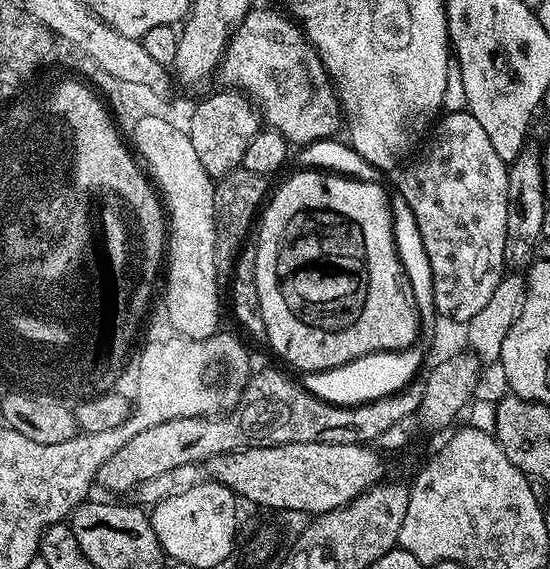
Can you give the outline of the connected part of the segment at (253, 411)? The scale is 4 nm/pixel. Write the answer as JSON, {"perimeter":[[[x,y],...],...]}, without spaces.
{"perimeter":[[[266,369],[263,373],[255,372],[246,382],[246,389],[236,409],[225,415],[213,417],[181,417],[168,419],[164,423],[156,423],[156,427],[148,427],[148,431],[140,431],[140,435],[132,435],[108,463],[98,468],[96,478],[99,486],[103,485],[110,493],[126,493],[137,490],[138,485],[169,471],[180,464],[204,463],[209,457],[221,453],[231,453],[237,449],[251,449],[265,445],[283,445],[284,443],[348,443],[349,445],[364,445],[377,442],[378,436],[392,423],[405,417],[417,414],[420,403],[424,399],[425,380],[415,379],[401,392],[388,394],[363,405],[333,405],[324,399],[310,394],[302,388],[297,380],[285,377],[274,369]]]}

